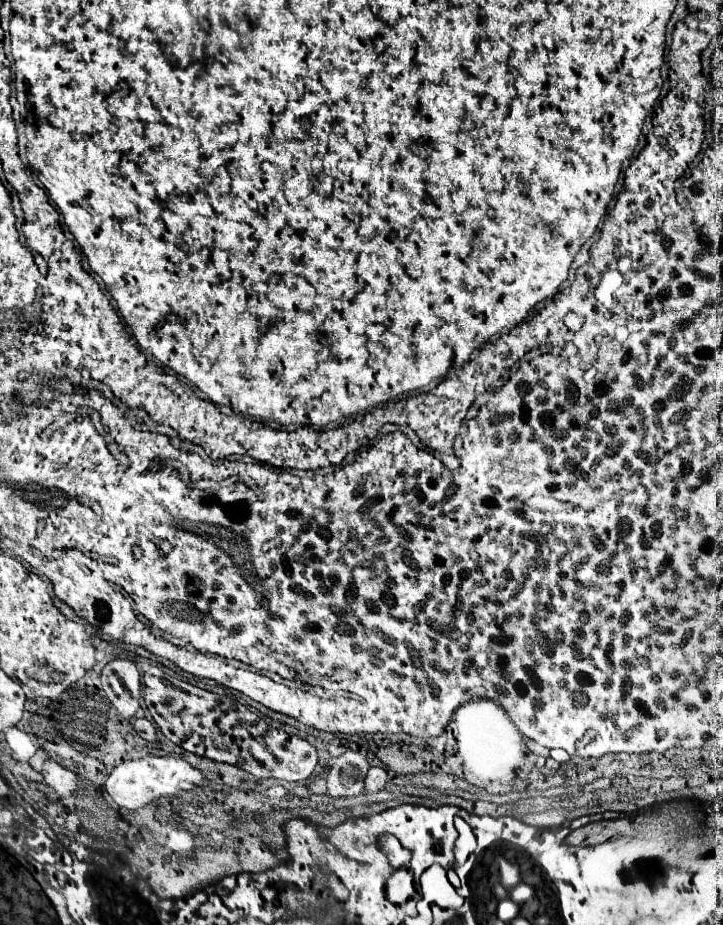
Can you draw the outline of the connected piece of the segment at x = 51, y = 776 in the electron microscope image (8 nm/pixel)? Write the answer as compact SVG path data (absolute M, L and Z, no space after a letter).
M47 759L43 763L43 769L41 769L41 775L43 775L43 781L45 785L57 795L57 799L67 799L69 795L77 793L77 779L75 779L75 773L65 769L63 765L55 763L53 759Z

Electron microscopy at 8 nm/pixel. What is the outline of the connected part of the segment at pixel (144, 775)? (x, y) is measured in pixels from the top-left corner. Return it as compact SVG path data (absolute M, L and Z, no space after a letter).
M145 757L137 761L125 761L113 769L105 783L105 791L111 795L111 799L129 811L137 811L157 799L175 799L181 791L191 791L195 787L209 787L209 781L187 761L173 757Z

